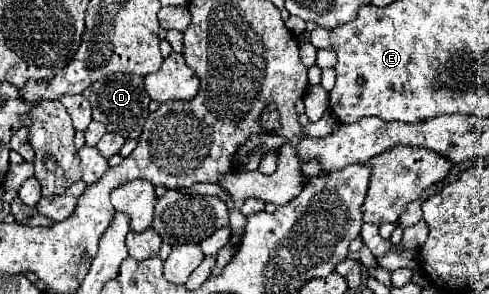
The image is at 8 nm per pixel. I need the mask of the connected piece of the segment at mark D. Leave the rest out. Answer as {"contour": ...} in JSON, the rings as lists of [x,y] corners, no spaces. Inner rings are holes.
{"contour":[[[108,75],[104,79],[98,79],[82,93],[92,103],[92,117],[106,125],[108,131],[120,133],[126,139],[138,139],[144,127],[144,121],[150,115],[150,97],[144,91],[144,79],[140,75]]]}

